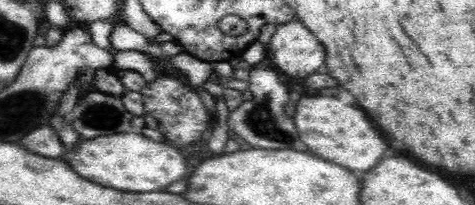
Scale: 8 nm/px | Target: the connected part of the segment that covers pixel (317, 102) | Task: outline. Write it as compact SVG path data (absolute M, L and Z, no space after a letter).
M332 96L302 98L296 104L293 121L300 134L300 140L312 150L312 154L328 162L340 164L348 170L370 170L380 162L380 158L388 148L362 110L348 106L346 102Z

